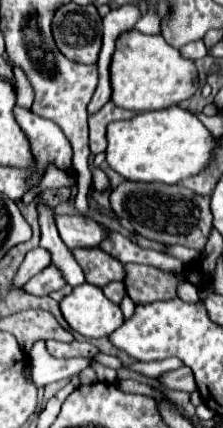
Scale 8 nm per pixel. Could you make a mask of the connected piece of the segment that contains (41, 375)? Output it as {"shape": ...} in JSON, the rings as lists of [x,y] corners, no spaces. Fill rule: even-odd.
{"shape":[[[36,341],[30,349],[30,363],[32,363],[32,379],[36,387],[44,387],[52,381],[60,381],[70,375],[78,375],[82,369],[90,365],[92,359],[54,359],[46,347],[44,341]]]}

